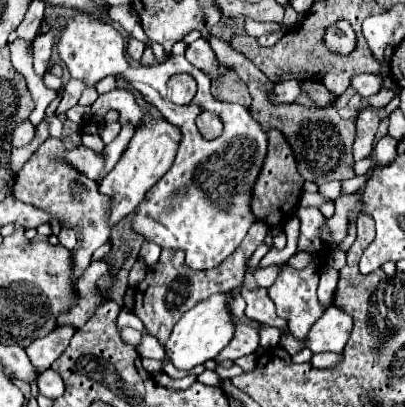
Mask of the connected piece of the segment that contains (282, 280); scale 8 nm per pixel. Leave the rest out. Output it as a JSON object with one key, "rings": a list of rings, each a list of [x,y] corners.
{"rings":[[[284,265],[282,271],[280,271],[280,275],[278,275],[278,279],[276,279],[276,283],[268,289],[270,299],[276,303],[278,315],[288,321],[290,333],[300,343],[306,343],[308,331],[310,331],[314,323],[320,318],[320,315],[324,313],[324,309],[318,303],[316,289],[318,289],[318,269],[314,269],[314,265],[306,267],[304,271],[294,271],[288,265]]]}

